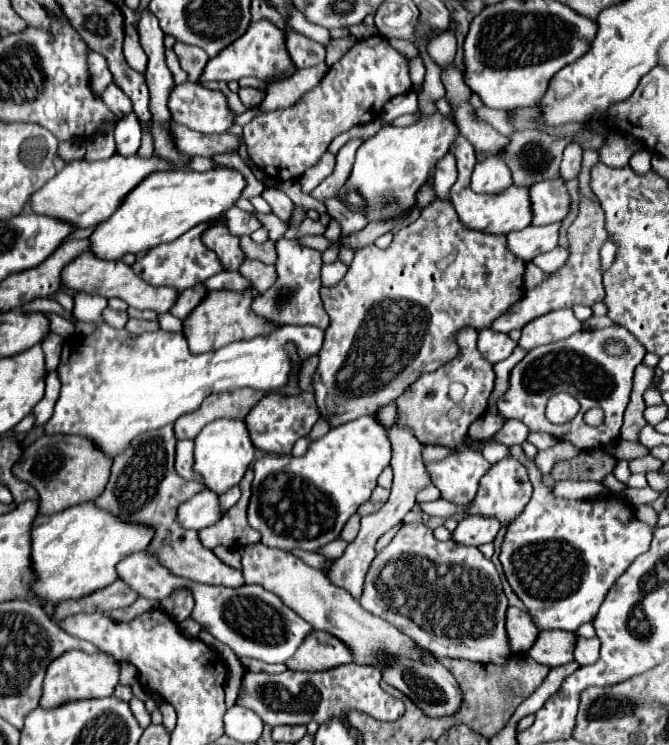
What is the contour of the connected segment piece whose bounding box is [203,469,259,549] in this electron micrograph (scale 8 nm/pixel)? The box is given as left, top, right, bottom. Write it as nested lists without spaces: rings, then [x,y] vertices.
[[[249,469],[247,475],[243,477],[241,483],[241,499],[229,509],[225,511],[223,519],[205,529],[205,545],[215,549],[217,545],[225,545],[225,547],[245,547],[251,543],[259,543],[259,531],[255,531],[249,523],[247,523],[247,505],[249,505],[249,497],[251,497],[251,481],[253,481],[253,471]]]

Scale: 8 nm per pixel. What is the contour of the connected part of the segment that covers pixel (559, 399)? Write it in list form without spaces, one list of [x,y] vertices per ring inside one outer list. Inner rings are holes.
[[[567,393],[553,395],[547,403],[547,419],[555,425],[571,421],[577,415],[577,411],[579,411],[579,403]]]

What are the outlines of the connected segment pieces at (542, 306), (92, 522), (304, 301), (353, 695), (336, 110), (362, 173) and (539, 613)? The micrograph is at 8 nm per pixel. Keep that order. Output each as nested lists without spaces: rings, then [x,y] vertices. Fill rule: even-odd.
[[[581,197],[579,215],[573,221],[573,225],[569,227],[567,237],[569,237],[571,255],[569,255],[569,261],[565,263],[565,267],[559,269],[551,279],[543,281],[537,289],[527,291],[523,295],[523,299],[519,299],[519,303],[513,303],[503,315],[499,315],[499,319],[495,319],[495,323],[491,323],[493,331],[509,333],[511,329],[521,329],[529,321],[533,321],[539,315],[545,315],[549,311],[563,309],[563,307],[573,307],[573,305],[587,305],[587,307],[591,307],[593,303],[603,301],[601,263],[599,263],[599,249],[601,249],[601,245],[607,239],[603,209],[599,205],[595,205],[593,201],[589,201],[587,197]]]
[[[79,503],[55,515],[39,515],[33,525],[33,567],[37,573],[33,591],[55,605],[99,591],[117,579],[117,563],[149,547],[153,535],[153,527],[121,521],[95,503]]]
[[[281,239],[275,243],[277,251],[277,281],[265,293],[253,295],[253,313],[271,321],[275,325],[315,325],[319,329],[329,327],[329,315],[323,309],[319,289],[321,289],[322,253],[297,245],[297,241]]]
[[[347,663],[347,665],[339,665],[339,667],[333,667],[333,669],[325,669],[325,671],[291,671],[287,669],[285,673],[251,673],[247,671],[243,675],[243,683],[241,683],[241,689],[239,689],[239,697],[237,697],[237,703],[243,705],[243,707],[249,707],[251,711],[255,711],[263,723],[271,725],[271,727],[277,727],[277,725],[307,725],[309,721],[317,721],[317,723],[325,723],[327,719],[331,719],[331,715],[335,717],[345,717],[349,709],[359,709],[375,719],[381,719],[381,721],[393,721],[393,719],[399,719],[405,711],[403,707],[403,701],[387,695],[381,687],[379,687],[379,681],[381,681],[381,671],[377,667],[363,667],[363,665],[355,665],[355,663]]]
[[[373,35],[357,41],[293,107],[255,115],[243,127],[247,151],[253,163],[267,175],[281,181],[299,179],[319,161],[339,133],[377,119],[391,97],[407,93],[409,89],[407,59],[393,49],[385,37]]]
[[[439,111],[431,115],[421,115],[413,125],[407,127],[383,125],[377,135],[361,143],[351,177],[339,191],[339,197],[343,199],[343,195],[351,189],[359,191],[367,201],[365,213],[369,221],[401,217],[409,207],[415,205],[415,195],[419,187],[429,179],[437,161],[449,151],[455,135],[459,135],[455,117],[441,115]]]
[[[511,445],[509,451],[519,463],[525,465],[533,485],[533,497],[525,511],[507,528],[499,560],[511,589],[525,603],[539,631],[561,629],[575,633],[583,623],[595,619],[611,585],[625,573],[637,555],[649,549],[653,527],[639,521],[635,517],[633,505],[619,495],[583,501],[555,497],[553,489],[543,483],[543,473],[537,469],[535,461],[527,459],[519,445]],[[517,533],[523,533],[523,537],[519,539]],[[517,541],[523,541],[523,545],[519,547]],[[513,549],[531,549],[533,555],[525,555],[527,559],[535,559],[537,551],[537,557],[547,557],[547,563],[543,561],[543,565],[521,565],[535,561],[519,561],[519,553],[513,553]]]

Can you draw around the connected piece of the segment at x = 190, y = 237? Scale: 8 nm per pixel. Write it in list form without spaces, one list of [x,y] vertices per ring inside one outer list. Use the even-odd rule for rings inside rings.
[[[222,215],[219,219],[205,223],[205,225],[199,225],[199,227],[193,227],[191,231],[183,233],[179,239],[171,241],[171,243],[161,243],[153,249],[147,251],[145,257],[137,259],[133,269],[137,275],[141,275],[147,283],[155,285],[155,287],[161,287],[161,285],[167,285],[167,287],[175,287],[177,291],[185,291],[197,283],[203,283],[207,281],[209,277],[217,275],[223,271],[223,265],[221,261],[217,259],[217,255],[213,251],[209,251],[203,243],[201,243],[201,233],[203,229],[207,229],[209,225],[217,223],[225,219],[225,216]],[[179,281],[179,283],[177,283]],[[183,281],[189,281],[189,283],[183,283]]]

